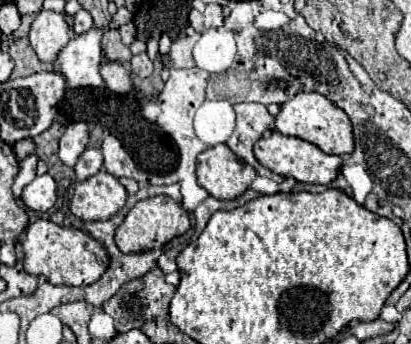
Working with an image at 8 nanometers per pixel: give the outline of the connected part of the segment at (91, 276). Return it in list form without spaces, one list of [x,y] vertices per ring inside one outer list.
[[[35,220],[29,224],[23,238],[25,252],[25,272],[35,276],[45,276],[51,284],[67,284],[67,286],[89,286],[101,278],[101,274],[109,268],[109,254],[105,246],[85,234],[79,228],[57,226],[51,220]]]

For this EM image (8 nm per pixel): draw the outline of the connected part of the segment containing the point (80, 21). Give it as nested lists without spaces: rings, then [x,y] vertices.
[[[79,10],[75,14],[75,34],[81,34],[81,32],[87,32],[93,28],[93,18],[87,10]]]

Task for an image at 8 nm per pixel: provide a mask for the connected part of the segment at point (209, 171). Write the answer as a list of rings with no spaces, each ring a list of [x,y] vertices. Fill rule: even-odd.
[[[227,144],[207,148],[197,158],[199,184],[219,200],[239,198],[251,186],[255,176],[255,168],[237,160]]]

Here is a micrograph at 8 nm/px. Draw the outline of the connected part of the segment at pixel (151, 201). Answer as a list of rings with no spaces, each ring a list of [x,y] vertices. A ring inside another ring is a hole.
[[[153,196],[147,200],[137,202],[129,214],[125,216],[123,224],[117,228],[115,242],[123,254],[137,254],[143,250],[155,250],[171,242],[175,236],[181,236],[189,230],[189,216],[181,204],[171,200],[169,196]]]

